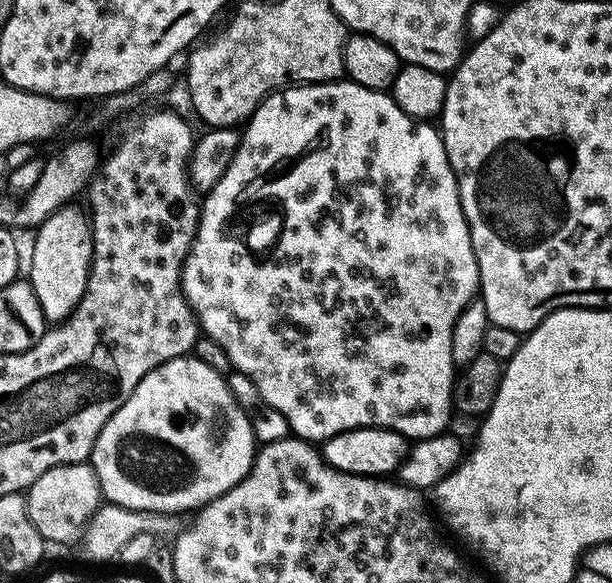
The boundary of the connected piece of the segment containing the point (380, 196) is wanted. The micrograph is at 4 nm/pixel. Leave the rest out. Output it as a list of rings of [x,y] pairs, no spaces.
[[[338,80],[336,82],[290,84],[273,91],[257,105],[257,110],[249,117],[248,122],[244,123],[240,136],[241,142],[237,146],[237,151],[227,172],[223,172],[219,184],[215,184],[215,188],[211,188],[204,195],[205,202],[203,198],[200,203],[197,234],[193,238],[189,255],[186,256],[185,263],[181,266],[181,290],[185,293],[185,299],[189,301],[189,307],[197,316],[200,333],[206,338],[215,340],[215,344],[219,344],[219,348],[223,348],[223,352],[227,352],[227,360],[231,360],[233,370],[247,376],[251,380],[251,384],[255,384],[255,388],[259,388],[259,396],[263,396],[263,400],[267,400],[267,404],[271,404],[271,408],[283,412],[290,431],[296,437],[304,438],[307,442],[323,444],[331,436],[339,436],[339,432],[367,428],[368,426],[381,426],[385,430],[394,430],[410,440],[435,438],[446,433],[448,426],[445,425],[448,424],[449,417],[454,417],[455,414],[453,405],[455,367],[451,356],[451,332],[455,332],[455,320],[459,320],[463,308],[467,308],[467,304],[478,297],[481,281],[479,280],[479,264],[475,260],[475,248],[471,244],[471,232],[467,220],[463,216],[463,208],[459,200],[457,177],[447,160],[447,148],[445,141],[441,139],[440,129],[428,121],[407,116],[407,112],[403,112],[403,108],[399,108],[399,104],[395,104],[392,93],[363,88],[348,80]]]

